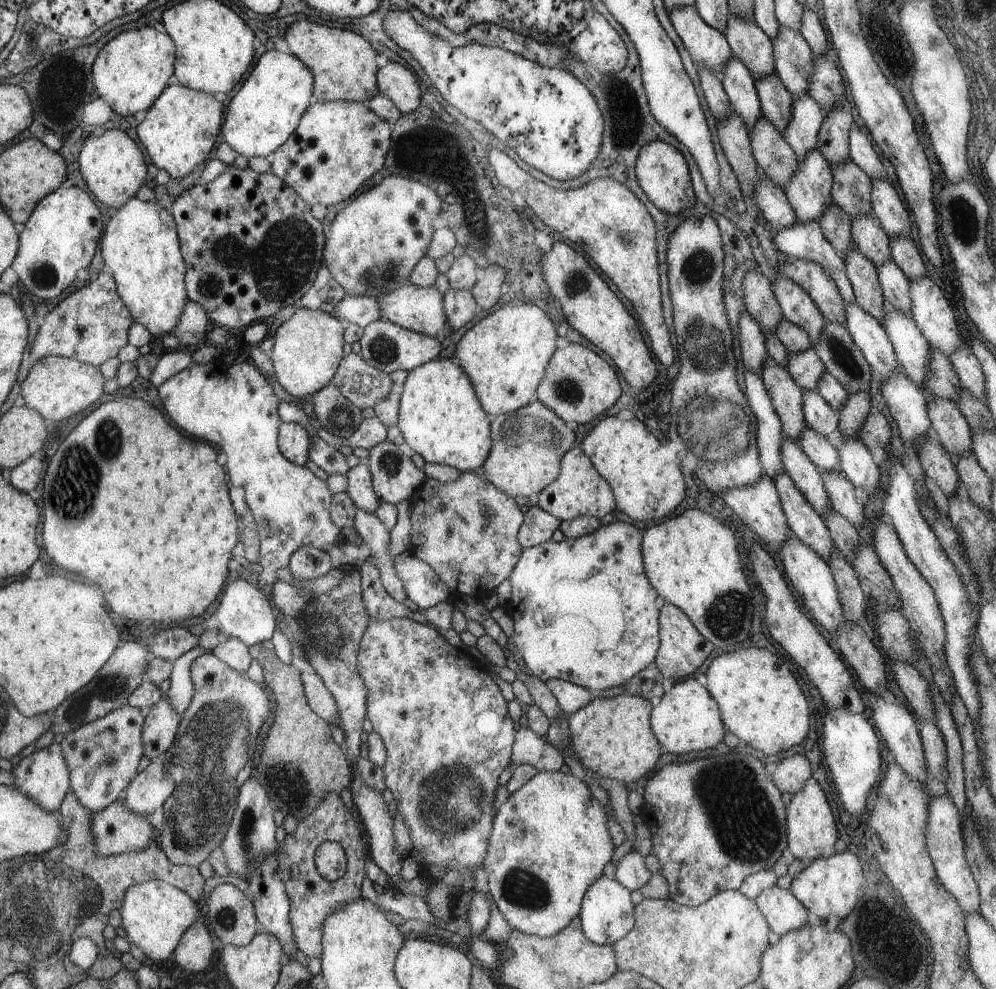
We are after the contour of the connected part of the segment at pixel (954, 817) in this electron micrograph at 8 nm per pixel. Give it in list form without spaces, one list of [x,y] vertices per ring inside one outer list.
[[[948,796],[931,798],[927,809],[929,815],[927,816],[925,828],[926,844],[936,871],[937,880],[956,899],[965,914],[978,913],[980,904],[979,890],[965,857],[960,814],[953,800]]]

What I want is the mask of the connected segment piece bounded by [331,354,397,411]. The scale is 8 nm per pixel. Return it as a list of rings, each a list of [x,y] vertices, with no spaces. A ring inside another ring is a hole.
[[[360,354],[344,357],[331,383],[361,411],[374,408],[397,389],[388,373],[372,368]]]

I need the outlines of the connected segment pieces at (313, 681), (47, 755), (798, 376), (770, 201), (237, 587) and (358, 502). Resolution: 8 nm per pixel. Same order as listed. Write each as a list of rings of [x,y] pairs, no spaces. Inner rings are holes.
[[[316,671],[304,672],[303,681],[307,692],[307,700],[311,702],[311,707],[325,721],[336,724],[338,722],[336,701],[319,674]]]
[[[52,743],[46,748],[37,749],[31,755],[24,757],[19,764],[13,766],[11,772],[15,776],[15,783],[12,786],[26,796],[32,797],[33,801],[39,802],[50,812],[58,811],[67,792],[72,790],[70,768],[63,755],[62,744]]]
[[[812,347],[801,353],[789,354],[787,370],[802,391],[816,391],[820,379],[827,372]]]
[[[760,168],[759,183],[756,185],[754,198],[769,226],[775,232],[783,228],[790,228],[797,220],[785,190],[769,181]]]
[[[234,580],[228,588],[224,589],[220,604],[214,614],[218,621],[217,629],[227,634],[228,637],[239,638],[249,647],[271,639],[277,629],[278,617],[270,602],[270,594],[244,580]]]
[[[362,461],[359,465],[351,468],[346,474],[347,489],[346,493],[350,495],[356,508],[375,513],[380,506],[380,501],[373,489],[370,469]]]

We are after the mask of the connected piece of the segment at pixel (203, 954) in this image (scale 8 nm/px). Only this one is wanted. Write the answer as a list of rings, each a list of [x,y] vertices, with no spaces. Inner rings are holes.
[[[196,921],[187,928],[182,940],[175,948],[176,964],[188,972],[202,972],[212,960],[214,946],[212,936],[204,922]]]

